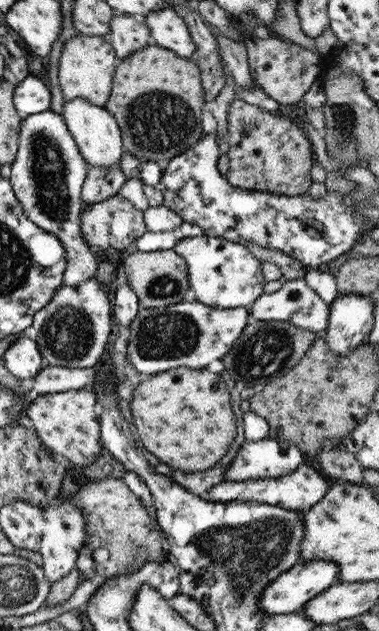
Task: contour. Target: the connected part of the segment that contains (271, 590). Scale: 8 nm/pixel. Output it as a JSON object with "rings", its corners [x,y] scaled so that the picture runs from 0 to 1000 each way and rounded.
{"rings":[[[792,884],[786,892],[747,905],[689,933],[678,962],[704,975],[786,970],[813,951],[881,924],[892,924],[892,921],[889,895],[879,889],[805,889]]]}

